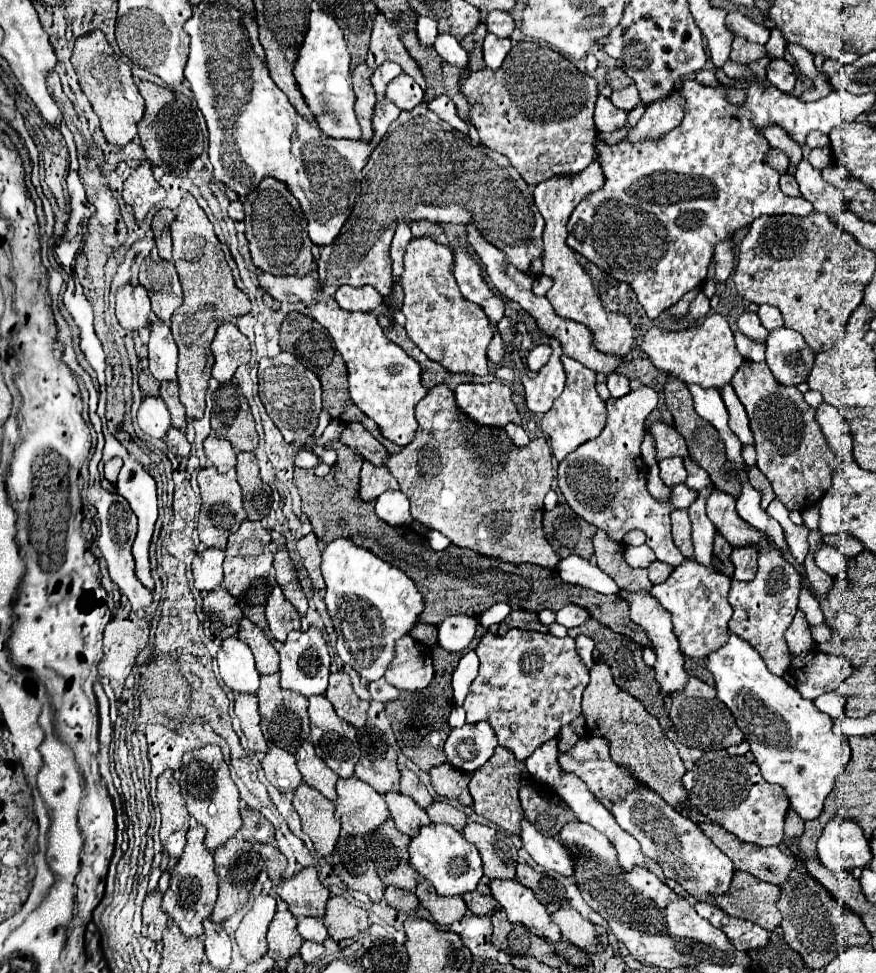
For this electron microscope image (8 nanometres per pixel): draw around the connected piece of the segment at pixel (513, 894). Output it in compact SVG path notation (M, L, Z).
M493 879L489 883L491 895L495 901L505 909L507 919L511 923L523 923L529 927L535 935L547 939L549 943L561 941L561 933L557 925L551 921L545 907L535 899L533 891L525 885L521 885L515 879Z

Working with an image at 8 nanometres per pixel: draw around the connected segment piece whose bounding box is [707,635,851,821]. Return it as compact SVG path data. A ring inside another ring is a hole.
M731 635L727 645L709 655L707 669L715 675L717 697L731 709L763 779L785 789L791 807L803 821L817 819L837 775L851 759L847 735L839 735L829 715L815 709L785 679L773 675L761 655L737 635Z

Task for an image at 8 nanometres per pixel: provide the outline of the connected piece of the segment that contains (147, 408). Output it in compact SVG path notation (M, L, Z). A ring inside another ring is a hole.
M143 397L139 411L137 411L139 427L153 439L163 439L167 429L171 427L167 405L161 397Z

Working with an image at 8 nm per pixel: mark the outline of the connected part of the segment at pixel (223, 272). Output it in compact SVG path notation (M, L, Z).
M185 197L177 209L177 217L171 223L173 237L173 263L183 285L183 303L171 317L171 333L179 347L177 363L177 383L179 397L187 409L189 419L201 419L205 411L205 391L211 377L213 355L211 341L221 323L235 323L237 317L251 311L249 297L235 287L231 269L225 261L219 239L215 237L213 225L205 211L197 205L193 197Z

